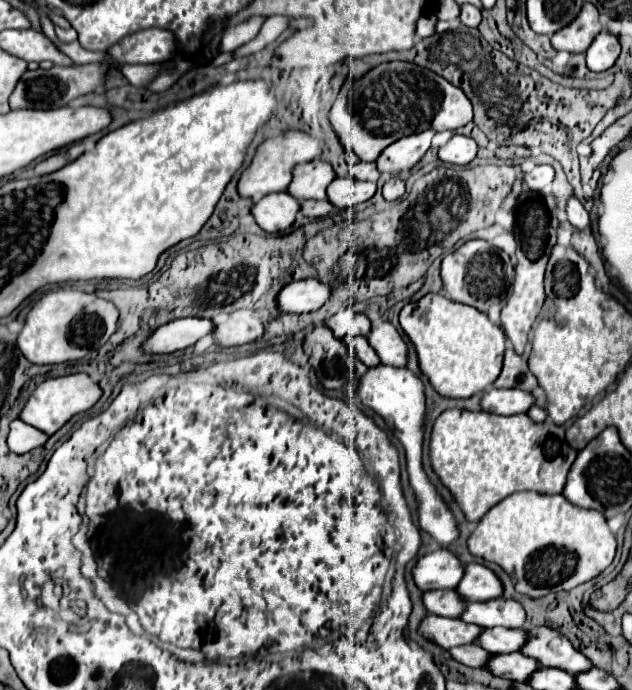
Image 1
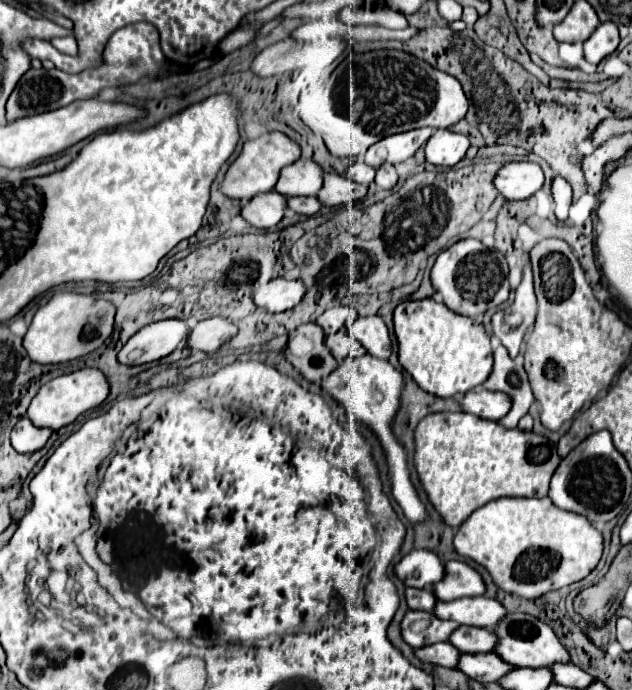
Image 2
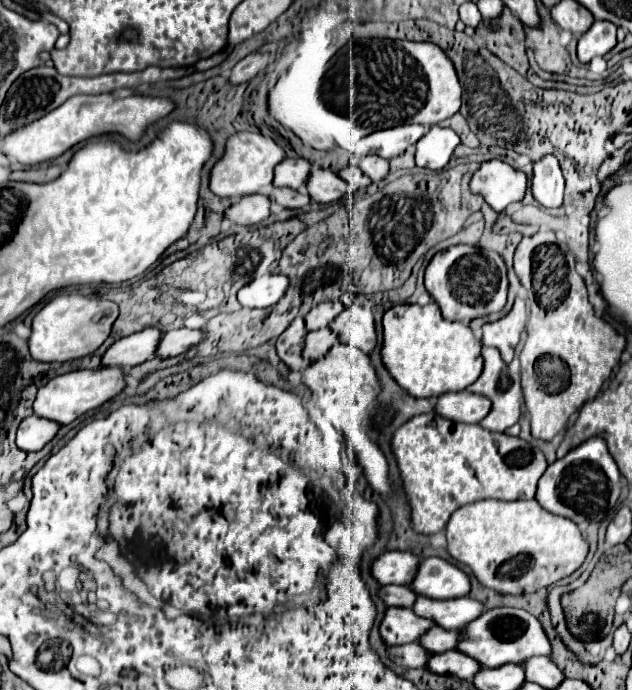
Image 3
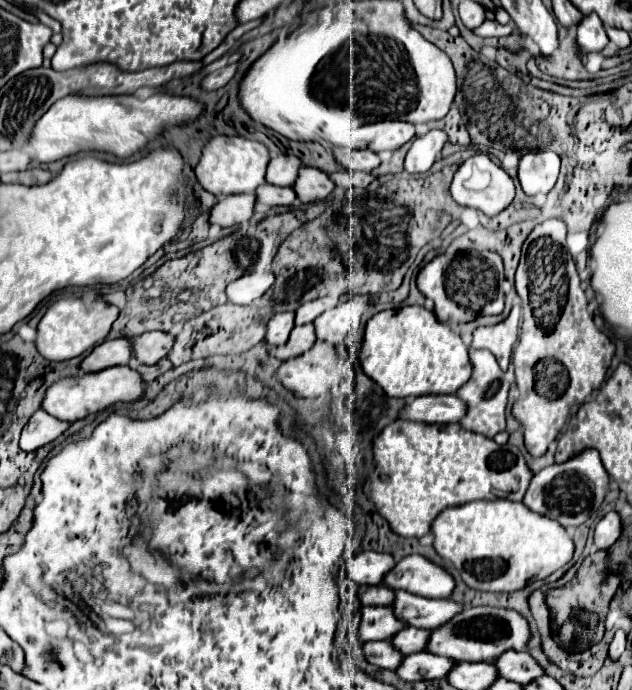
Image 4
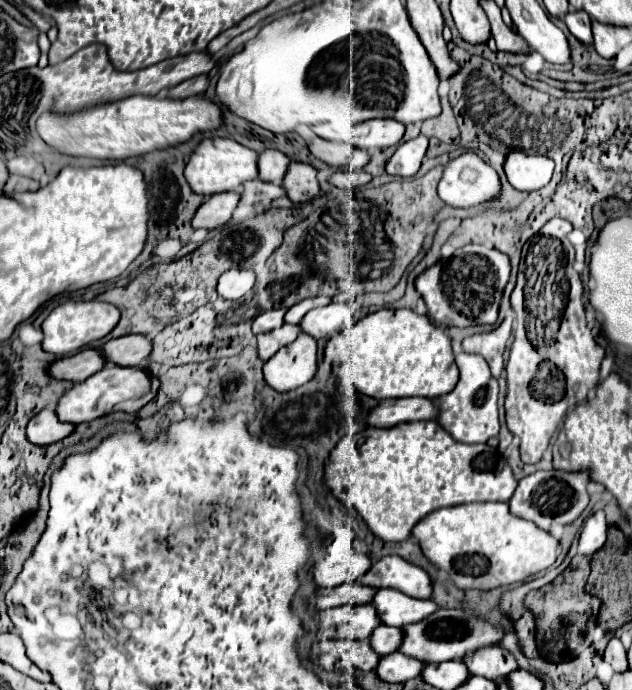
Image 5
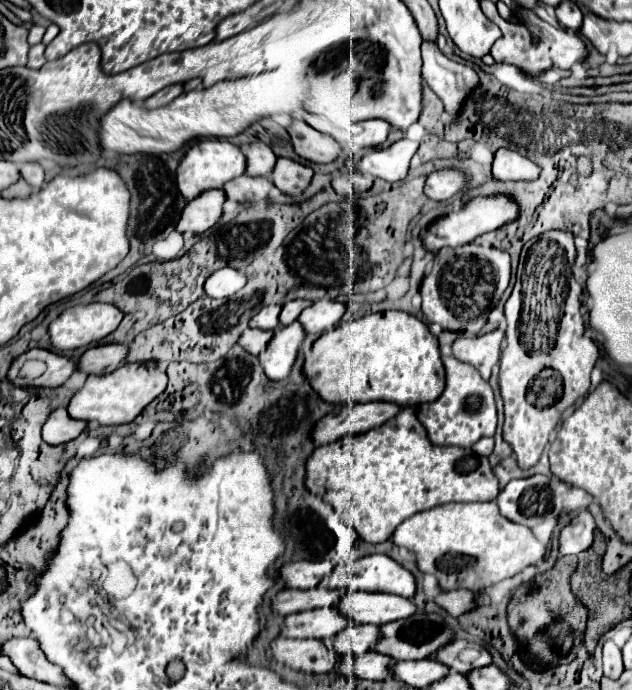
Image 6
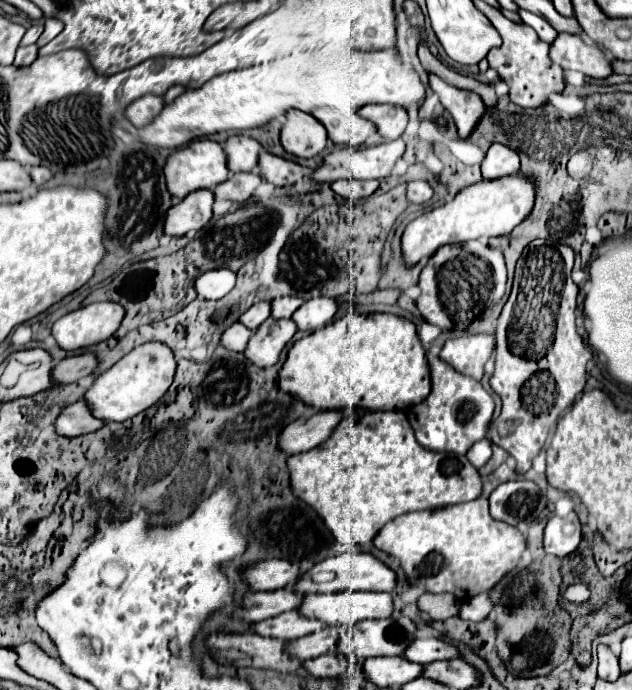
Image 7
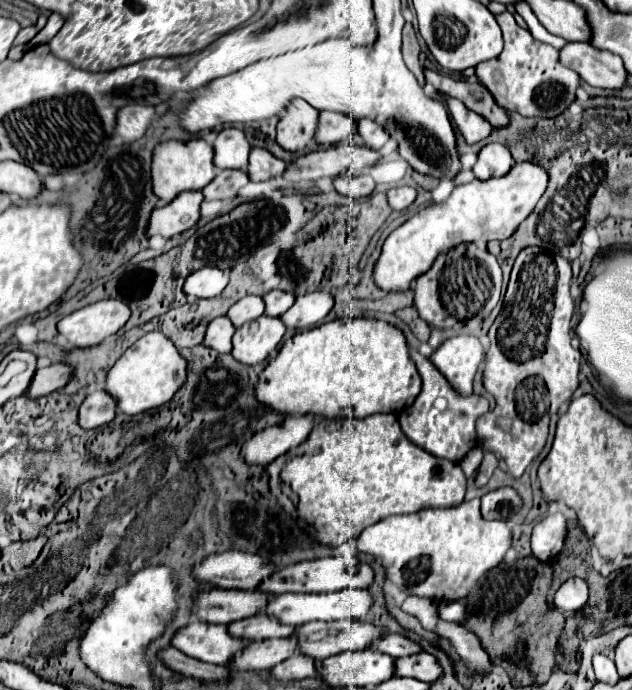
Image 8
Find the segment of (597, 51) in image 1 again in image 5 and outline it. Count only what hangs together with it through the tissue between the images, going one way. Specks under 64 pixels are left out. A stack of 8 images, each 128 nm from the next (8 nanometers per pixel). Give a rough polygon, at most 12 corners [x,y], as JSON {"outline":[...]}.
{"outline":[[580,10],[564,16],[568,30],[584,44],[592,44],[590,16]]}

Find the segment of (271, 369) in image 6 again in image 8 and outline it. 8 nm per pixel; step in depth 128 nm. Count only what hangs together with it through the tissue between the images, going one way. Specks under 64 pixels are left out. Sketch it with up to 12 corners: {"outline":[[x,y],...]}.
{"outline":[[260,316],[236,328],[232,356],[260,364],[276,350],[286,328]]}

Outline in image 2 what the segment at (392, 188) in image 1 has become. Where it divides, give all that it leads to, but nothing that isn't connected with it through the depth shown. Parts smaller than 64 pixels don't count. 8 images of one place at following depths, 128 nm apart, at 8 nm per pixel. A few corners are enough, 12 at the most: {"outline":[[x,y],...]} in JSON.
{"outline":[[392,164],[376,168],[376,180],[382,190],[398,182],[398,174]]}

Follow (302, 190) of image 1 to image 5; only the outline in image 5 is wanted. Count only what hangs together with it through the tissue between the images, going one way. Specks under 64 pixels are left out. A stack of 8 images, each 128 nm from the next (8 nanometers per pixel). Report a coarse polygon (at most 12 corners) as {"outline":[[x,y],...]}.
{"outline":[[278,150],[258,154],[258,178],[280,184],[288,156]]}

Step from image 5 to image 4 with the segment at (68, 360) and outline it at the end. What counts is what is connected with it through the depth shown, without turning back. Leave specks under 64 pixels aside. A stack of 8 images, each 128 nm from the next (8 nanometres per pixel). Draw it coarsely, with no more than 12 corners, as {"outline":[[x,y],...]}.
{"outline":[[128,338],[98,344],[82,362],[82,372],[128,364]]}

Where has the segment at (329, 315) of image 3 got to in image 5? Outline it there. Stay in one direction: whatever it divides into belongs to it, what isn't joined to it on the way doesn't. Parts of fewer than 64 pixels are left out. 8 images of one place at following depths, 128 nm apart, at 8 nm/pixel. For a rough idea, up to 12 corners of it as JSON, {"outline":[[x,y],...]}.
{"outline":[[308,298],[286,312],[288,324],[298,324],[308,310],[322,304],[320,298]]}

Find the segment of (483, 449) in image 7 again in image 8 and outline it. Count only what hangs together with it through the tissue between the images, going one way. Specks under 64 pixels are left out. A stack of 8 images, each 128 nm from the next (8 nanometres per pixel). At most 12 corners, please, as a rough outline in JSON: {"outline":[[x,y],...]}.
{"outline":[[476,446],[460,462],[466,478],[474,476],[474,470],[480,466],[482,448]]}

